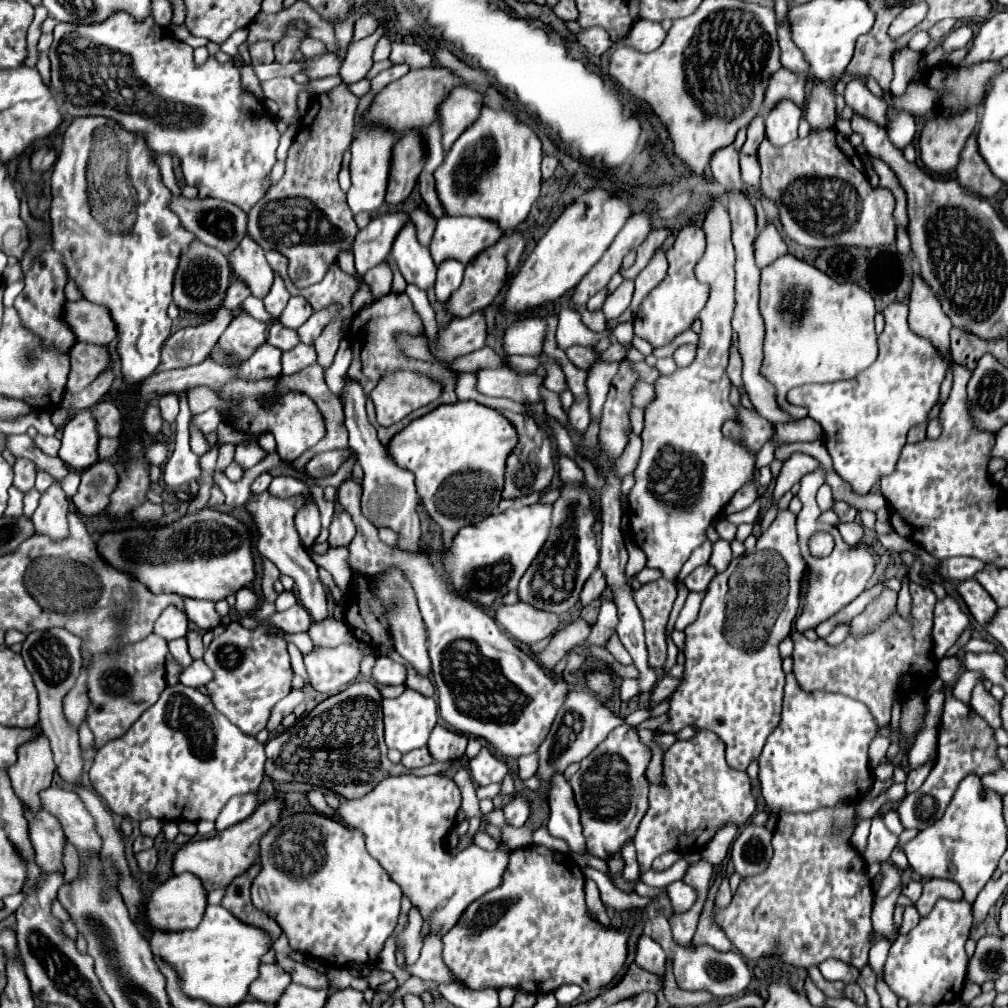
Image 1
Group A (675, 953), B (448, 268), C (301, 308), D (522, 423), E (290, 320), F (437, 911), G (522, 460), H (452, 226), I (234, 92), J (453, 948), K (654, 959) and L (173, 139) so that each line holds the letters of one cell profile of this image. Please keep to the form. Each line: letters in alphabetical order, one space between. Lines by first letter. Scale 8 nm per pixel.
A
B
C E
D G
F
H
I L
J
K

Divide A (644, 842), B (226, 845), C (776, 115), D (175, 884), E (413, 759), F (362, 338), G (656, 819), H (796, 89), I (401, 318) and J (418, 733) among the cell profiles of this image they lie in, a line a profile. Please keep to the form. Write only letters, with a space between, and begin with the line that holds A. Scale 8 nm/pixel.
A G
B
C
D
E
F I
H
J

